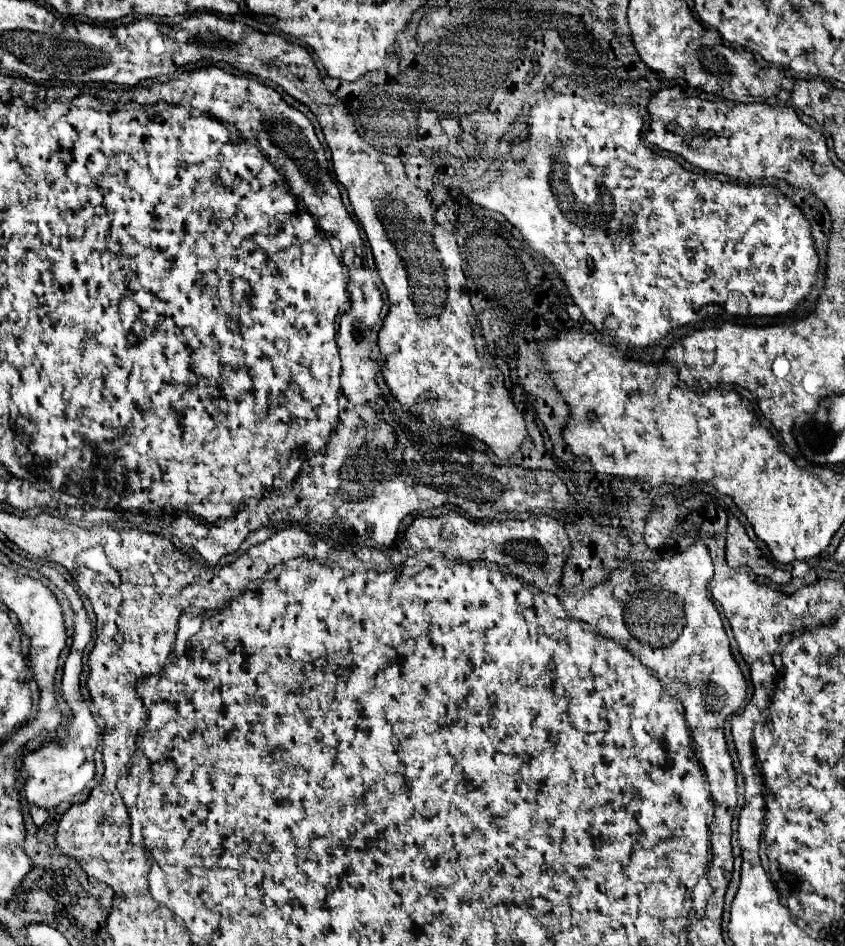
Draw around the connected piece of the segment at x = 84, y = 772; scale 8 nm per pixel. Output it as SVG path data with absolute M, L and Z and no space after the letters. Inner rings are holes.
M74 640L70 648L70 656L64 664L64 676L62 676L62 694L68 702L68 706L74 712L74 718L68 724L68 734L56 742L44 744L40 750L26 754L24 768L28 772L28 780L24 784L24 796L30 804L40 808L56 808L60 802L74 798L80 794L86 784L94 778L94 752L100 742L100 726L96 724L92 712L82 700L80 694L80 674L82 674L82 652L88 646L90 640Z

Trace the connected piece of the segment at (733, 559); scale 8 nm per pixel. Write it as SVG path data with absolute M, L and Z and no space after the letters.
M728 514L726 534L726 562L732 568L750 568L758 576L768 576L772 582L788 584L790 572L774 568L768 558L762 558L760 548L748 538L744 526L734 514Z

